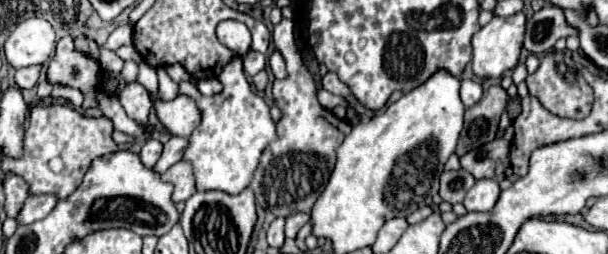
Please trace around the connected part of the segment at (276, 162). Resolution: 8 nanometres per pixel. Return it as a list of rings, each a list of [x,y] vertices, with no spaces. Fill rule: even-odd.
[[[283,18],[273,30],[275,50],[281,52],[289,76],[273,82],[275,104],[283,112],[277,122],[277,140],[267,146],[255,170],[251,190],[261,208],[273,216],[291,216],[297,212],[311,212],[315,200],[325,190],[325,184],[335,166],[335,150],[345,138],[345,122],[325,110],[315,96],[315,82],[303,64],[293,36],[293,22]]]

